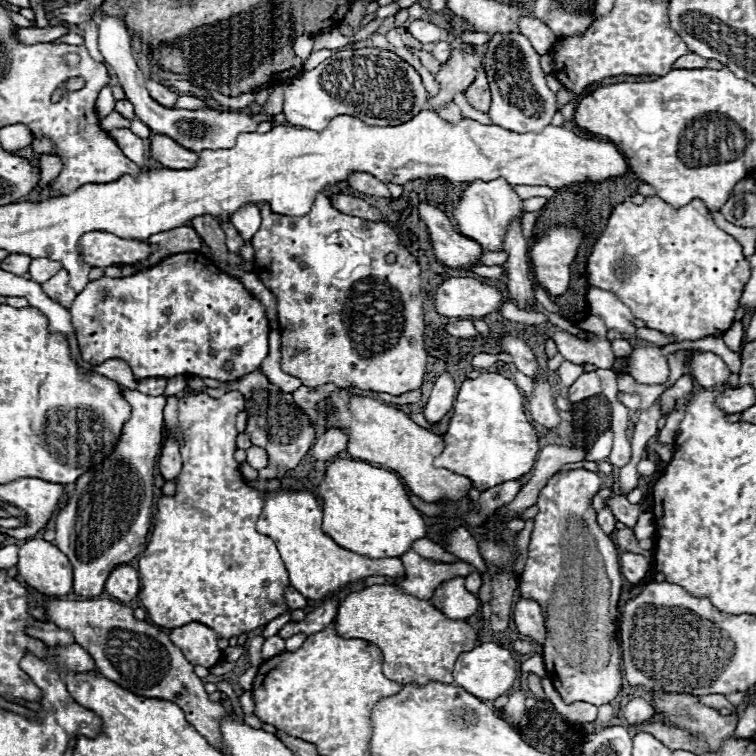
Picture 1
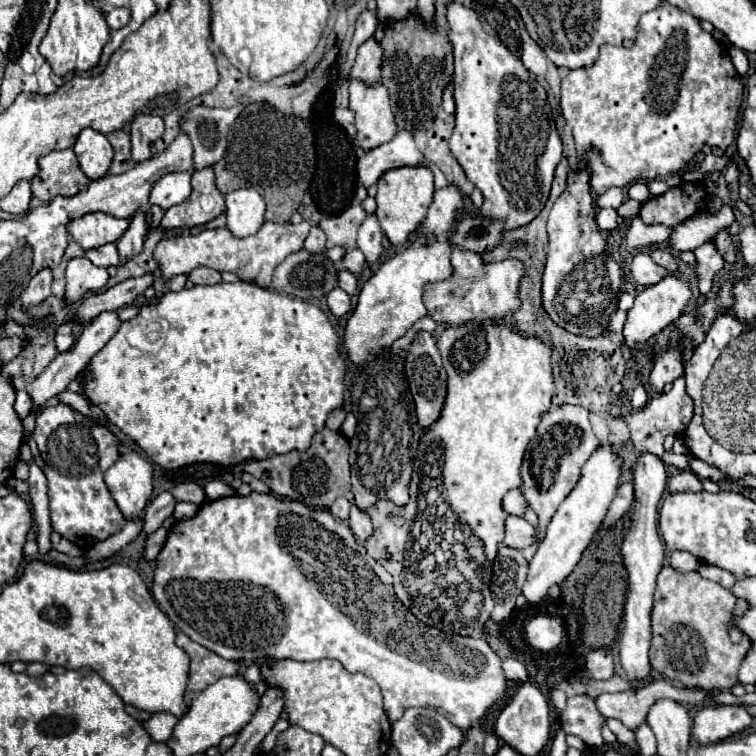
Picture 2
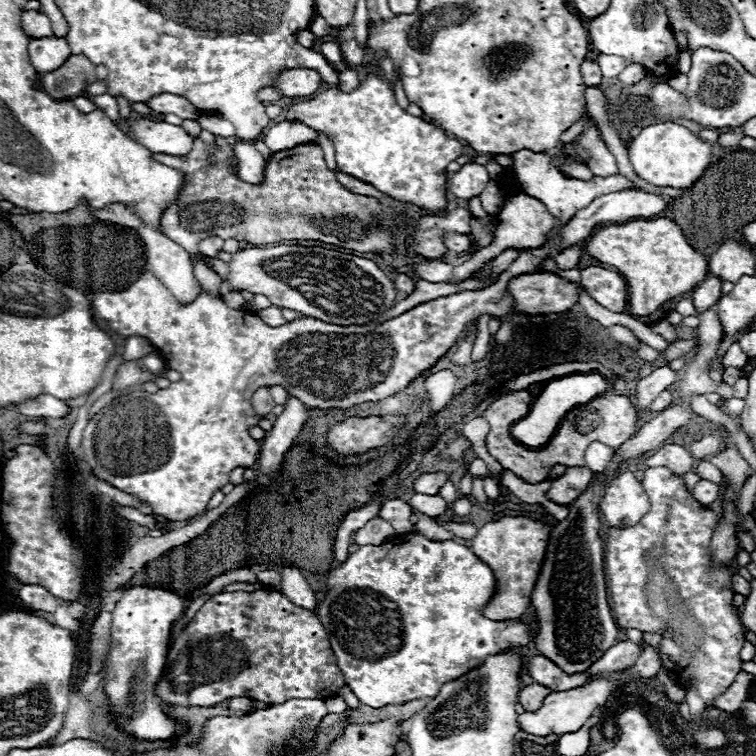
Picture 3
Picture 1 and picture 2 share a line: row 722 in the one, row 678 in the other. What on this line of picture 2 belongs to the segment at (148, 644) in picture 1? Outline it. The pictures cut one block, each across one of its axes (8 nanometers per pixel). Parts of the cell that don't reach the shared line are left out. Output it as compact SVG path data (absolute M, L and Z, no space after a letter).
M178 632L176 644L184 648L188 654L192 654L192 666L190 666L190 680L188 680L188 692L200 692L220 680L222 676L234 676L240 670L240 662L226 660L208 648L196 644L186 634Z

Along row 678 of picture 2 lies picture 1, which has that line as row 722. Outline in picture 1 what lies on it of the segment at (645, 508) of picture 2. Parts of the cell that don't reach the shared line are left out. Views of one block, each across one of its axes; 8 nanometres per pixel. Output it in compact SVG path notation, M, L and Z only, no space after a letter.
M632 698L624 708L624 718L628 724L644 724L654 716L654 706L646 698Z

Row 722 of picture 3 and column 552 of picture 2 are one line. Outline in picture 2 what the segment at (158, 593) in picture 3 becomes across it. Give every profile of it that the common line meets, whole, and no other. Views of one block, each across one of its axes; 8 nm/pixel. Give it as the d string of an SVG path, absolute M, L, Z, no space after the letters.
M448 4L448 40L454 48L454 102L456 102L456 126L450 136L450 150L466 172L468 180L482 192L484 204L480 214L486 220L502 220L504 230L514 230L532 222L544 208L554 170L562 160L562 142L554 126L552 110L546 100L544 88L528 74L518 56L514 56L498 38L484 30L482 20L472 8L464 4Z

